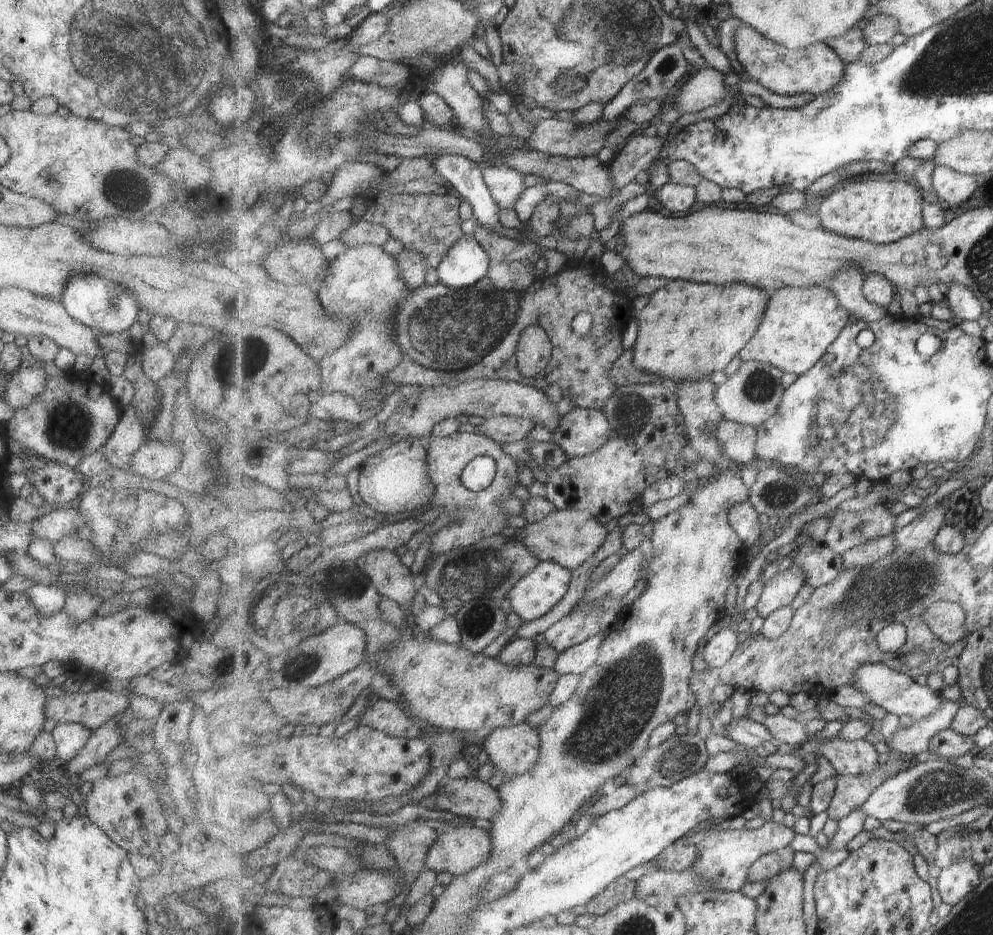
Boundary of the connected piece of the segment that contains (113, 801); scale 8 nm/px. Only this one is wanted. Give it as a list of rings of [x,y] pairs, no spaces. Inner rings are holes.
[[[132,770],[118,777],[105,774],[93,782],[91,791],[85,798],[87,818],[94,822],[119,848],[128,853],[139,853],[147,857],[158,850],[160,838],[167,828],[165,812],[161,811],[158,796],[148,783],[146,770]]]

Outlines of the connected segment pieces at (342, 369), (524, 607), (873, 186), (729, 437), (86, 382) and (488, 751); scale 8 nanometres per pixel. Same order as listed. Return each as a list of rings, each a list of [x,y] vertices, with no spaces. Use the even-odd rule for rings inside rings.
[[[363,244],[356,247],[347,246],[331,262],[326,278],[321,280],[315,288],[317,297],[332,315],[347,317],[354,324],[354,330],[345,346],[319,362],[322,386],[324,387],[324,394],[341,392],[351,396],[358,405],[363,400],[373,398],[373,391],[377,391],[376,388],[383,384],[386,374],[406,358],[406,353],[396,344],[394,318],[400,309],[400,302],[408,297],[411,289],[400,274],[399,259],[388,254],[381,247]]]
[[[539,561],[539,564],[524,574],[509,591],[507,599],[510,602],[511,610],[525,623],[544,617],[550,610],[555,609],[565,598],[565,594],[569,592],[571,571],[558,562]]]
[[[869,178],[861,180],[861,182],[851,182],[845,184],[844,187],[830,192],[822,199],[820,208],[817,211],[821,218],[820,226],[828,231],[856,239],[879,243],[880,245],[888,245],[903,240],[908,236],[914,235],[925,228],[924,223],[924,204],[928,201],[925,194],[921,192],[914,182],[903,180],[881,180]]]
[[[723,420],[717,427],[716,433],[724,453],[739,467],[745,467],[747,462],[756,459],[757,431],[755,427]]]
[[[60,371],[56,377],[47,376],[43,392],[25,407],[15,409],[3,424],[5,436],[15,440],[33,455],[43,456],[74,469],[79,461],[106,443],[120,417],[121,407],[102,385],[89,378],[87,372]]]
[[[523,721],[487,734],[482,757],[491,760],[498,772],[522,775],[534,768],[541,745],[540,731]]]

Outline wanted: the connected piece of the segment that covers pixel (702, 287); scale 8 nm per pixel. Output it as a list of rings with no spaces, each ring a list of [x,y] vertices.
[[[669,282],[650,295],[647,305],[635,314],[638,335],[633,345],[634,363],[677,383],[725,370],[760,329],[770,301],[769,292],[739,282],[719,288],[699,282]]]

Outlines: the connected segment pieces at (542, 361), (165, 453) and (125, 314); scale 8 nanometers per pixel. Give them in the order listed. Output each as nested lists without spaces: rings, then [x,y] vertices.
[[[542,326],[527,327],[521,335],[521,346],[517,352],[517,363],[526,377],[537,378],[549,364],[552,357],[550,336]]]
[[[148,439],[142,442],[141,446],[131,456],[131,467],[127,471],[151,480],[164,480],[171,472],[175,470],[181,460],[181,450],[170,442],[159,442],[154,439]]]
[[[95,273],[72,274],[63,287],[60,303],[65,312],[77,322],[92,328],[96,333],[118,333],[136,321],[138,302],[123,285],[100,277]]]

